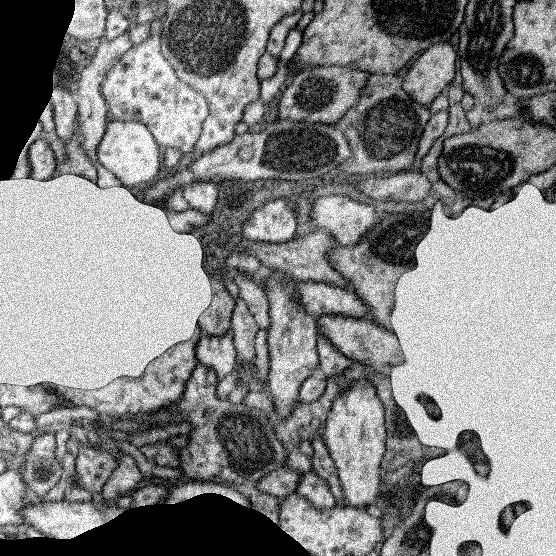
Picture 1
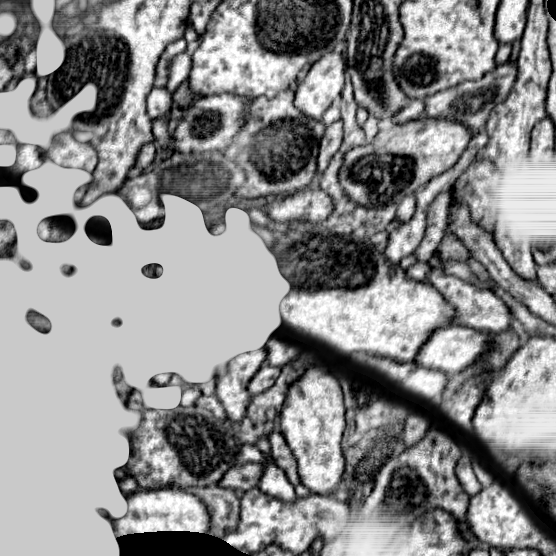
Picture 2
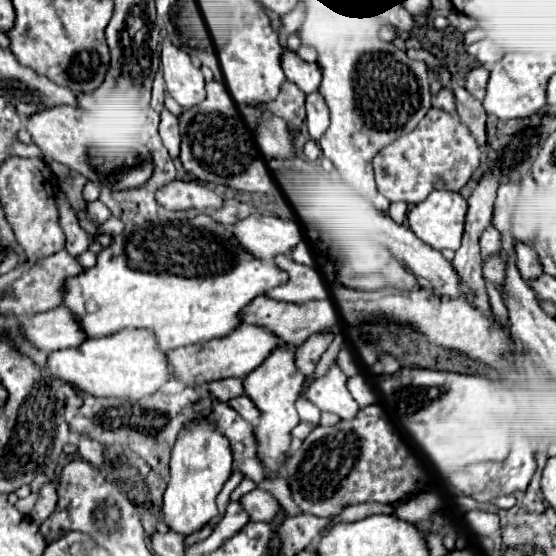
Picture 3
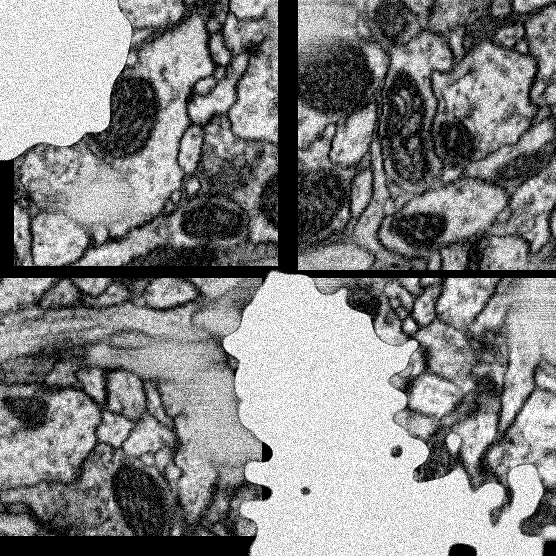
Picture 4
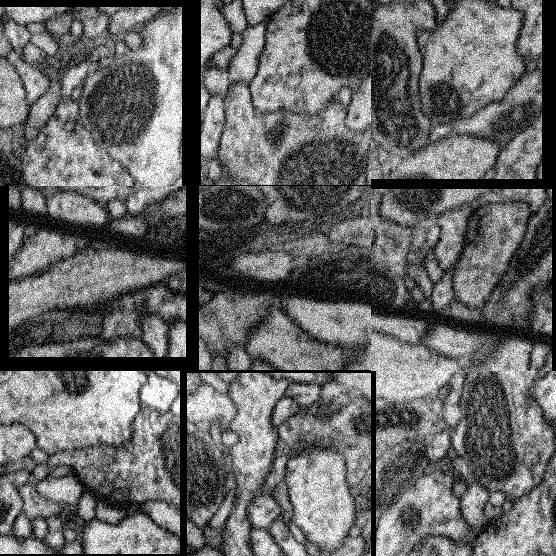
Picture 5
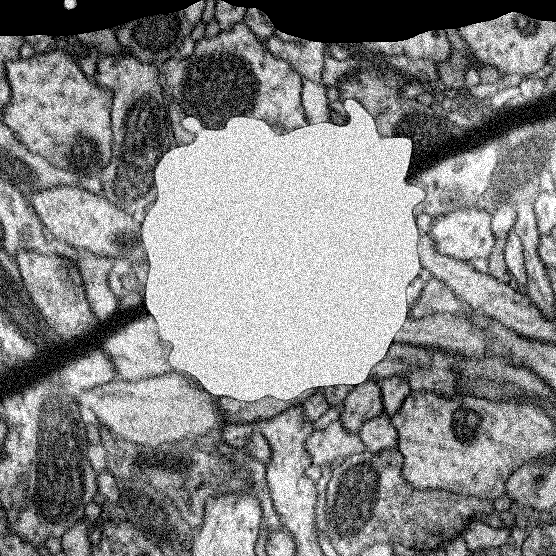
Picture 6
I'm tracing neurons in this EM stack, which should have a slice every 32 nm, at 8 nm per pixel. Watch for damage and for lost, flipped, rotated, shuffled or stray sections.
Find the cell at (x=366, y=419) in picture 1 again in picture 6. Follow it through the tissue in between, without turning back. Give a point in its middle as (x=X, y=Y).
(x=223, y=554)

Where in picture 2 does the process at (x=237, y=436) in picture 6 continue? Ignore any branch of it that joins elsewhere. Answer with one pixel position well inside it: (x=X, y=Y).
(x=282, y=354)

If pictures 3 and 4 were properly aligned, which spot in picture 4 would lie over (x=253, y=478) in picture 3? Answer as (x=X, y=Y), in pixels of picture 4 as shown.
(x=208, y=520)

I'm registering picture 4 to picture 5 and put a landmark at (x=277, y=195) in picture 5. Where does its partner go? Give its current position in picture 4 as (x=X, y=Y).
(x=257, y=214)

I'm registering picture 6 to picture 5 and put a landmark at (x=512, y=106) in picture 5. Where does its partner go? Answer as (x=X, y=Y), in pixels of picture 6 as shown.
(x=20, y=158)

